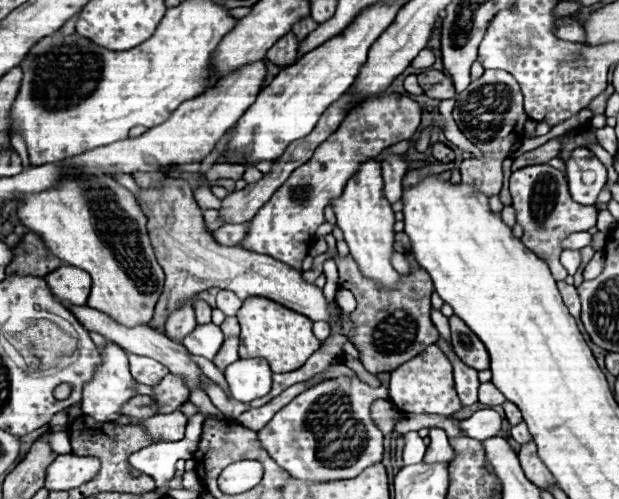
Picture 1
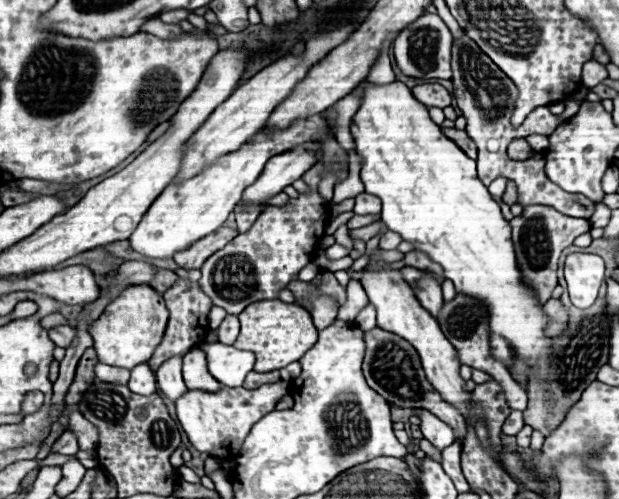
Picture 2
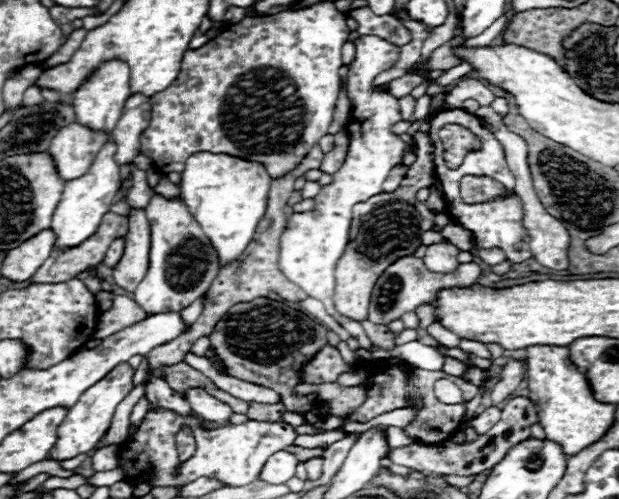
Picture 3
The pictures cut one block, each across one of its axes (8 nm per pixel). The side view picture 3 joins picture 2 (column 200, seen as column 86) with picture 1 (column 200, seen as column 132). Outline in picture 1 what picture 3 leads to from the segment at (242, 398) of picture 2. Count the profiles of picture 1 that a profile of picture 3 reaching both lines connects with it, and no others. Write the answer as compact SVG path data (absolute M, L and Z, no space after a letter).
M62 302L62 304L80 320L80 324L82 324L88 332L98 332L98 334L102 334L108 342L118 344L118 346L124 348L126 352L134 352L134 354L138 354L138 356L150 356L150 358L162 362L164 366L168 366L168 370L170 370L172 374L182 376L182 378L186 380L188 388L192 388L192 390L194 390L194 388L202 388L202 384L198 382L198 378L202 376L202 370L196 366L196 362L190 360L186 348L184 348L182 344L172 342L172 340L166 338L164 334L154 332L154 328L150 328L150 324L136 324L136 326L128 328L128 326L118 324L118 322L112 320L110 316L106 316L106 314L94 310L94 308L88 308L86 304L84 304L84 306L74 306L74 304L68 304L68 302Z

